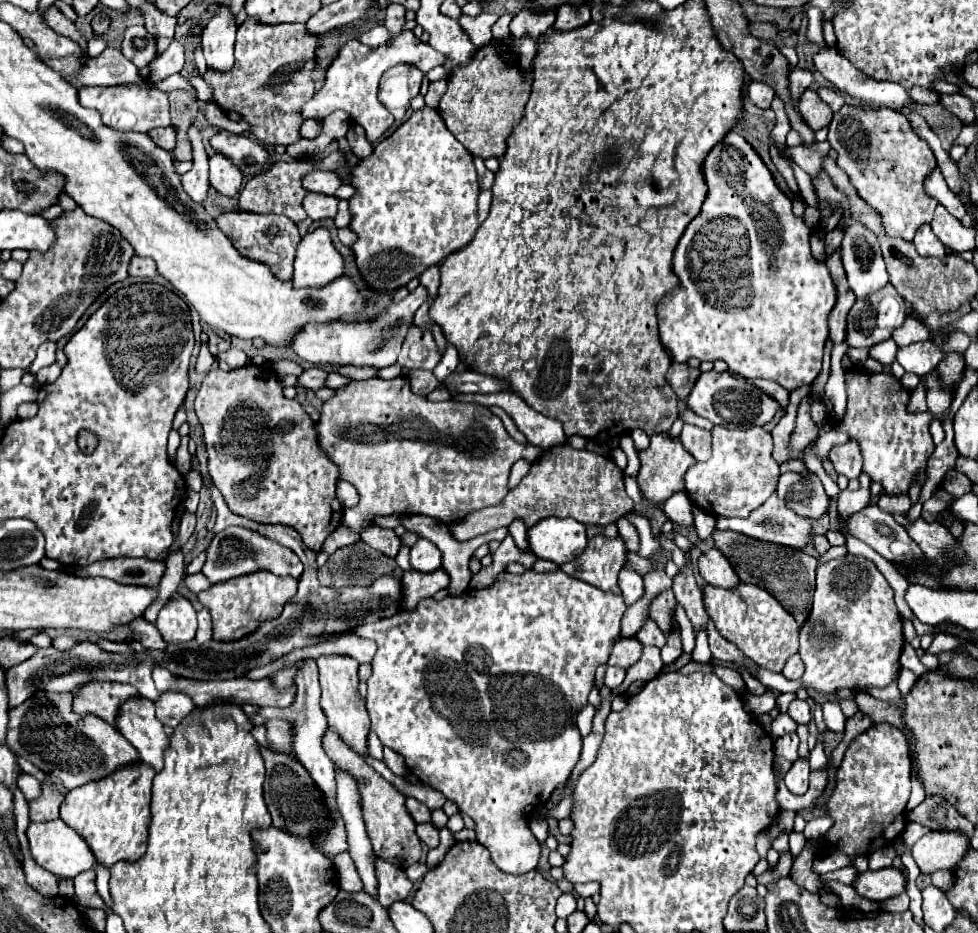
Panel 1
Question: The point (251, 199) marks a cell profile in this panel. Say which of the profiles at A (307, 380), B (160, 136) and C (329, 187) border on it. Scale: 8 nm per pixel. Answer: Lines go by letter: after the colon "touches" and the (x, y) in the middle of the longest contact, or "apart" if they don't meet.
A: apart
B: apart
C: touches (309, 173)

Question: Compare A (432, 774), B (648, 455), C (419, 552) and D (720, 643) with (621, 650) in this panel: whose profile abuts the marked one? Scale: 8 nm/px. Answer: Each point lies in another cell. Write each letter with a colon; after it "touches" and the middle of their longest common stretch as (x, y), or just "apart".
A: touches (610, 652)
B: apart
C: apart
D: apart

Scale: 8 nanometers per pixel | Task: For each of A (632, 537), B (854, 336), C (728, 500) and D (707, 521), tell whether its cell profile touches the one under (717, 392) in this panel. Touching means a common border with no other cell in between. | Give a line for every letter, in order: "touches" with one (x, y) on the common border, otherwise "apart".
A: apart
B: apart
C: touches (737, 428)
D: apart

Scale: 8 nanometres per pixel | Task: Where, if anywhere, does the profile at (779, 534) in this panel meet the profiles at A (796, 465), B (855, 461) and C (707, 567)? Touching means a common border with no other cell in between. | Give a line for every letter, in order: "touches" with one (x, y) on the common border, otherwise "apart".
A: apart
B: apart
C: apart

